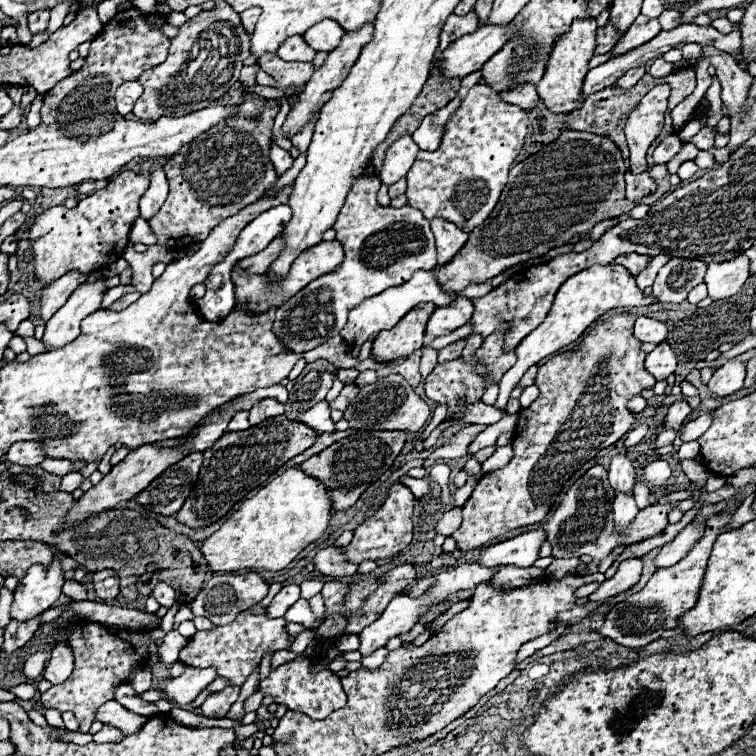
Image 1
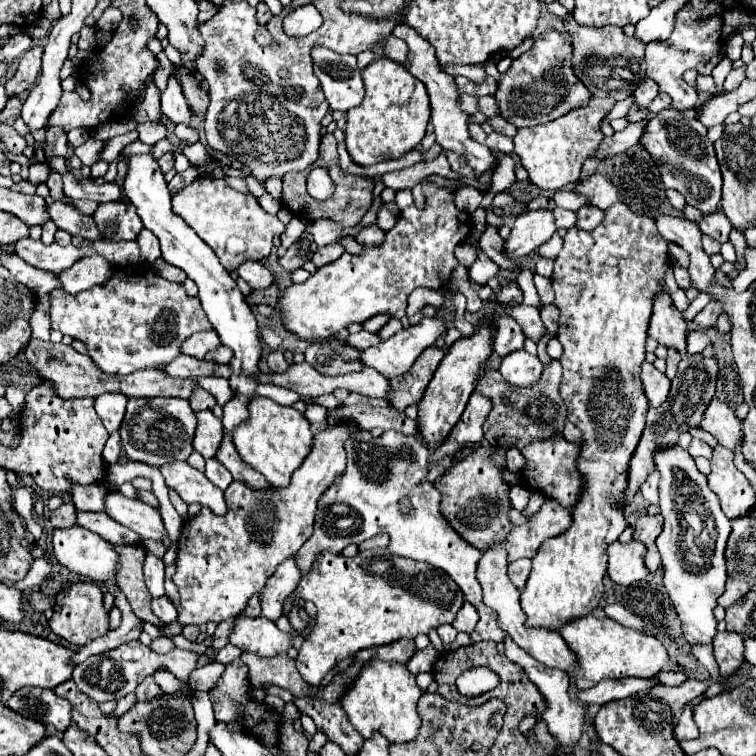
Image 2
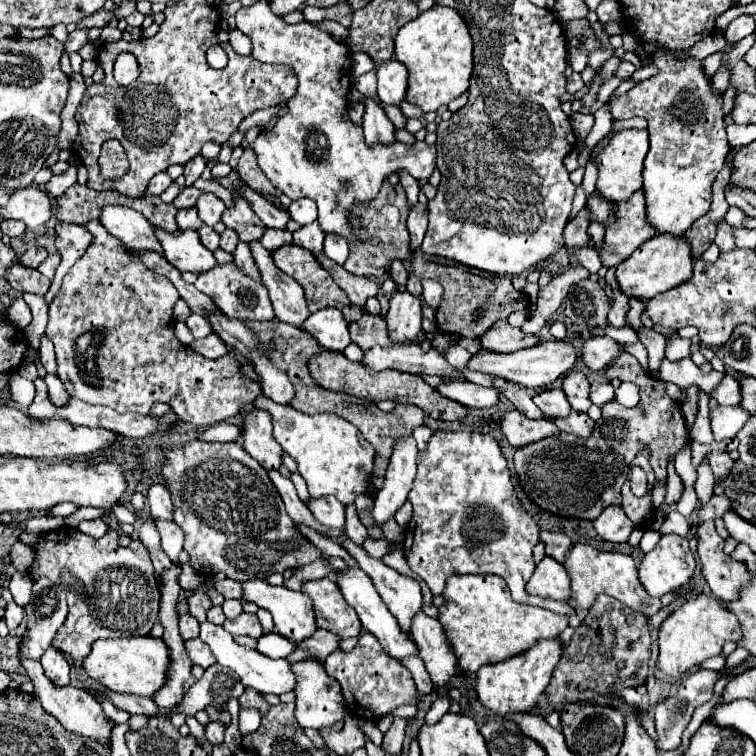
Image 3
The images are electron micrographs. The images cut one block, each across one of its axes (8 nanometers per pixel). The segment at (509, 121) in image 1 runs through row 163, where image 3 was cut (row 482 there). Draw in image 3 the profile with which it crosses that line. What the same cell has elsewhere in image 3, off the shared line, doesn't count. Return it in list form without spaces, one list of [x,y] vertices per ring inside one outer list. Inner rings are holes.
[[[460,430],[436,432],[428,442],[426,452],[420,452],[418,474],[408,500],[414,506],[414,514],[406,528],[404,554],[410,568],[428,584],[434,596],[442,596],[446,580],[454,574],[496,574],[506,580],[516,602],[538,604],[554,612],[562,612],[570,616],[569,626],[574,630],[581,625],[575,610],[568,603],[526,594],[526,580],[536,568],[532,550],[540,542],[540,528],[524,510],[512,484],[506,458],[490,434]],[[476,510],[488,514],[488,528],[468,528]],[[494,524],[500,528],[500,536],[480,540],[478,536],[494,534]]]

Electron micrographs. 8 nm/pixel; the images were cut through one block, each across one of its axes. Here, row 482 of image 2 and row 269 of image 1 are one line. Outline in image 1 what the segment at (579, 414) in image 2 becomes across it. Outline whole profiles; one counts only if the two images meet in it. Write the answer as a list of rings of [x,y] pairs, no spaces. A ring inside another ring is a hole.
[[[606,264],[606,266],[590,266],[574,276],[570,276],[562,286],[560,290],[556,292],[556,298],[552,302],[552,308],[546,316],[546,320],[536,328],[532,330],[516,348],[516,354],[518,354],[518,360],[514,364],[514,368],[510,368],[510,372],[504,374],[502,382],[500,382],[500,394],[498,394],[498,400],[494,406],[506,410],[506,402],[510,398],[510,392],[514,390],[514,386],[520,382],[520,378],[524,376],[524,372],[538,364],[542,358],[550,356],[550,354],[556,354],[558,350],[570,346],[572,342],[576,342],[584,330],[602,314],[606,314],[608,310],[628,310],[628,308],[634,308],[634,306],[650,306],[650,304],[656,304],[656,298],[654,296],[646,296],[638,286],[636,286],[636,280],[634,276],[624,268],[624,266],[618,266],[618,264]]]

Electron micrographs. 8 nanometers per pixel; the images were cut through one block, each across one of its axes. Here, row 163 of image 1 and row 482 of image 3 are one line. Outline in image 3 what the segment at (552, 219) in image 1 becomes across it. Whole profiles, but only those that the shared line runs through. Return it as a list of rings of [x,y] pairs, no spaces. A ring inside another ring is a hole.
[[[626,352],[606,366],[606,376],[616,376],[622,382],[636,384],[640,388],[640,402],[634,408],[626,408],[616,400],[604,404],[602,418],[596,422],[594,434],[586,440],[560,432],[542,442],[518,448],[514,454],[520,486],[542,510],[558,516],[594,520],[606,506],[620,504],[620,488],[626,480],[630,460],[648,450],[656,478],[666,480],[670,458],[690,442],[680,402],[672,400],[666,394],[664,382],[644,372],[632,354]]]

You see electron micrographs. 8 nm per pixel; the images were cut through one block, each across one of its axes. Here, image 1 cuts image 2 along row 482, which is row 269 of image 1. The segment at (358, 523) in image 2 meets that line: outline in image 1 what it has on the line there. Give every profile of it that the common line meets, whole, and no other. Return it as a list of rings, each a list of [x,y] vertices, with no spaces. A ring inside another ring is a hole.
[[[360,176],[354,180],[332,226],[336,230],[336,240],[344,248],[342,264],[316,278],[276,310],[274,332],[292,352],[308,352],[340,334],[348,320],[348,312],[362,300],[380,294],[384,288],[408,282],[416,270],[436,268],[436,244],[428,220],[410,206],[380,206],[376,200],[378,188],[380,178],[376,176]]]

